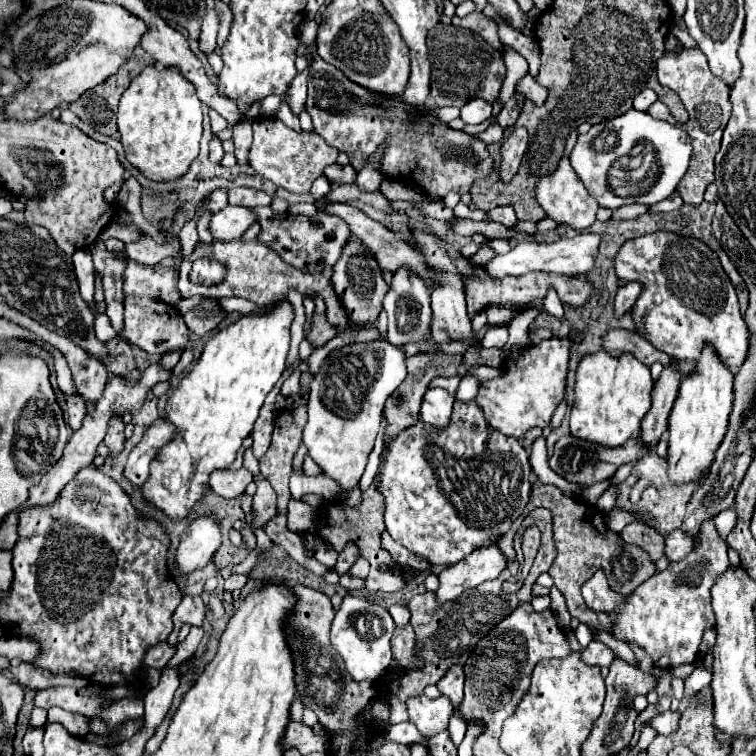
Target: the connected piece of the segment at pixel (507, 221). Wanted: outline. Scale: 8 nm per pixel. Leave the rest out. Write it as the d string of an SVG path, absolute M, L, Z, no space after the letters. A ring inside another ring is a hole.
M512 206L497 207L487 212L486 221L495 221L504 224L510 228L517 223L515 211Z

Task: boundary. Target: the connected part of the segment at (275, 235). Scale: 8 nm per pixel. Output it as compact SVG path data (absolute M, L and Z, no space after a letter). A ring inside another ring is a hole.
M258 206L254 208L258 214L258 224L262 226L260 240L276 250L284 262L296 266L298 270L304 270L308 274L328 274L332 276L332 266L340 258L340 250L344 248L344 242L352 236L348 230L348 224L344 224L338 216L330 216L324 212L318 212L316 216L294 216L290 212L286 214L274 214L270 206Z

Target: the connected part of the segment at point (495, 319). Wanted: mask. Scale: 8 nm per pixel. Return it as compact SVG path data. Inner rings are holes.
M490 306L486 308L486 316L490 324L504 324L504 322L510 322L512 316L516 316L516 312L512 312L506 306Z

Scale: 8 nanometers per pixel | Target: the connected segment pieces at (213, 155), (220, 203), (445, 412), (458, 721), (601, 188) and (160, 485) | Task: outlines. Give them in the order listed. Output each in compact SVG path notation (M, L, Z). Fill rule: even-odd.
M212 138L212 142L210 142L210 162L214 162L214 164L218 164L220 160L224 158L224 148L222 148L222 142L220 142L220 138Z
M218 190L218 192L214 192L214 196L212 196L210 202L208 202L208 206L210 206L212 212L222 210L226 204L228 204L228 192L226 192L226 190Z
M428 388L422 400L420 420L424 420L426 424L444 428L450 422L452 404L454 404L454 396L450 396L444 388Z
M454 712L452 714L452 718L450 718L450 734L452 734L452 740L456 742L456 746L462 742L462 738L464 738L464 734L466 734L466 720L464 718L460 718L458 716L458 712Z
M632 108L618 118L592 126L588 134L578 136L578 142L570 154L570 164L572 164L574 172L580 176L580 180L584 182L584 186L592 198L596 198L596 202L600 206L616 210L624 204L650 206L650 204L656 204L656 202L668 198L676 190L682 176L686 174L690 154L692 154L692 146L690 146L688 134L684 130L680 130L678 126L672 126L664 120L656 120L648 112L638 112ZM638 142L646 144L646 160L648 160L646 164L648 166L644 164L644 168L642 168L644 178L640 178L638 182L616 180L612 176L614 162L620 156L628 156L630 150Z
M288 300L240 316L204 344L198 362L168 398L166 418L176 426L176 436L152 460L150 480L142 486L144 498L168 516L184 518L204 494L210 472L234 462L268 392L286 368L292 322L294 306Z

